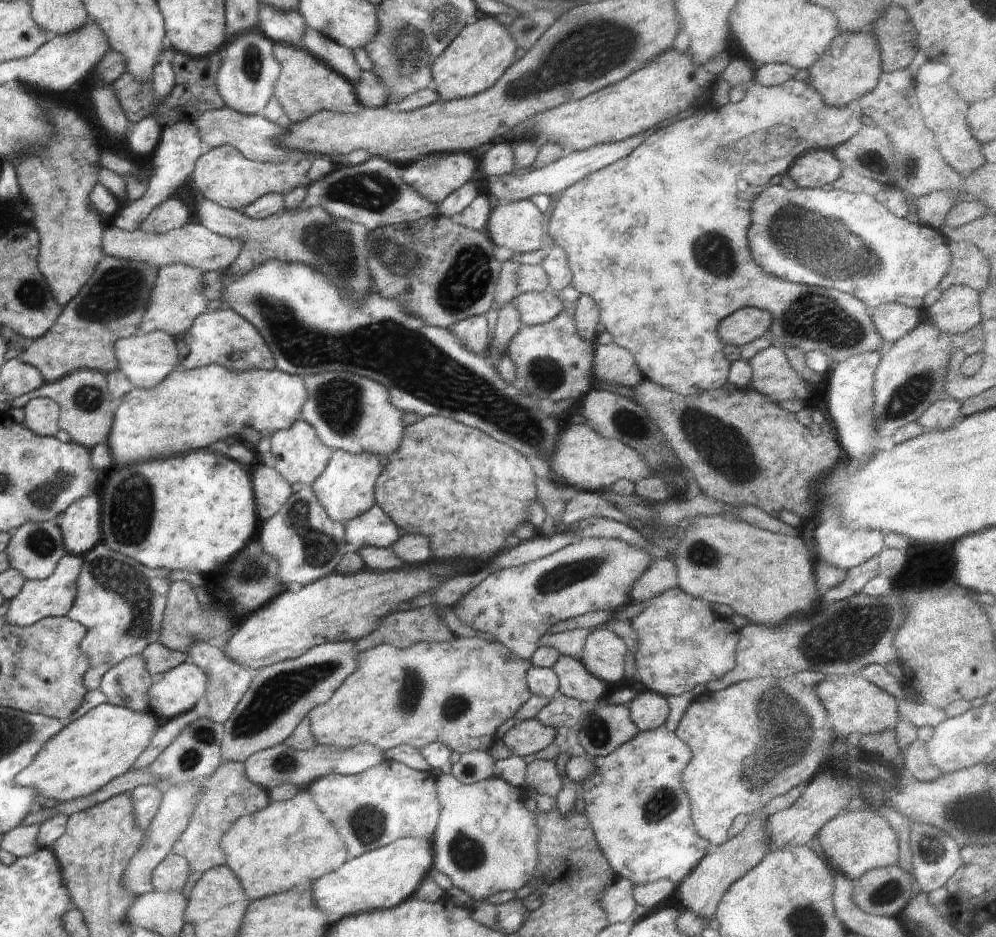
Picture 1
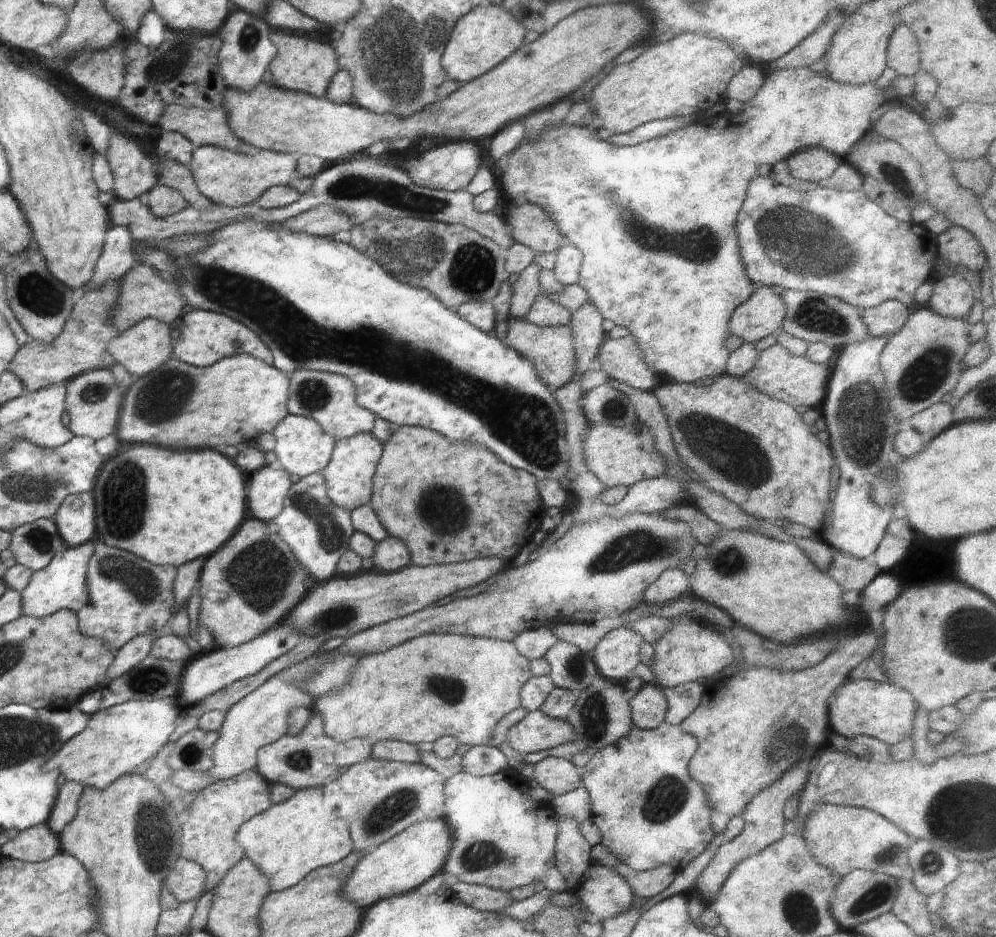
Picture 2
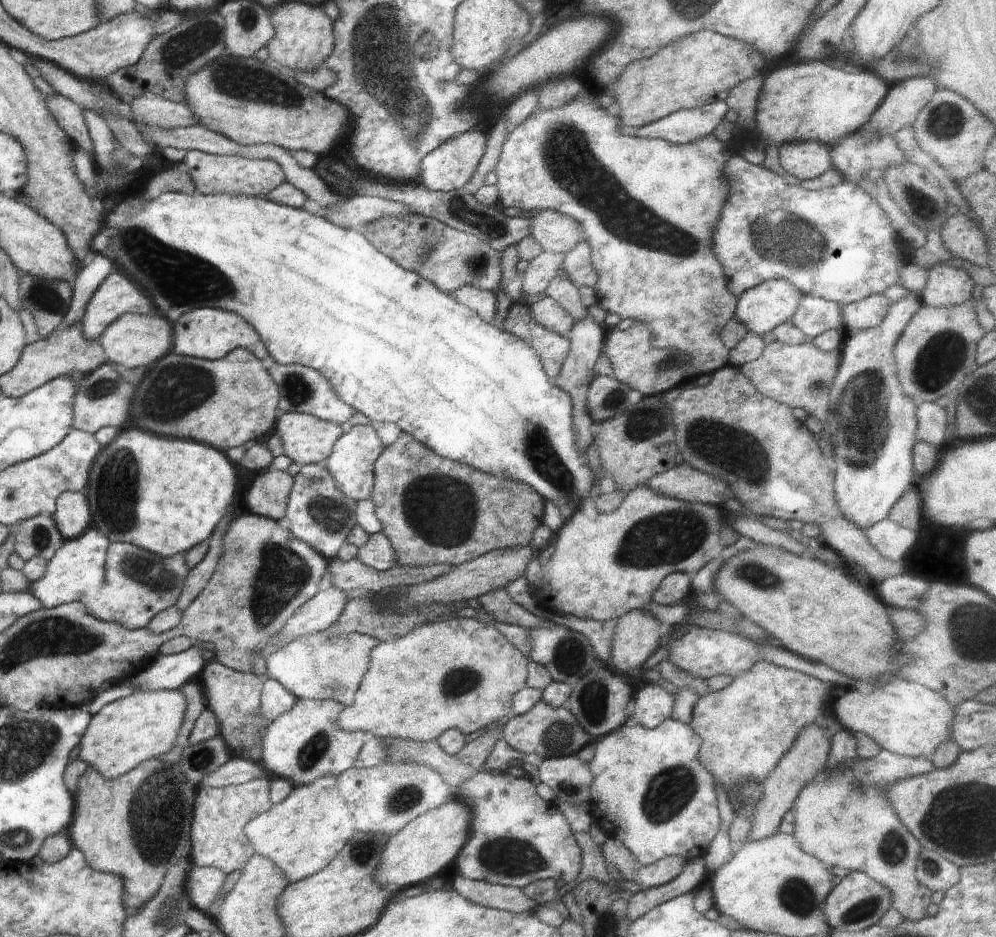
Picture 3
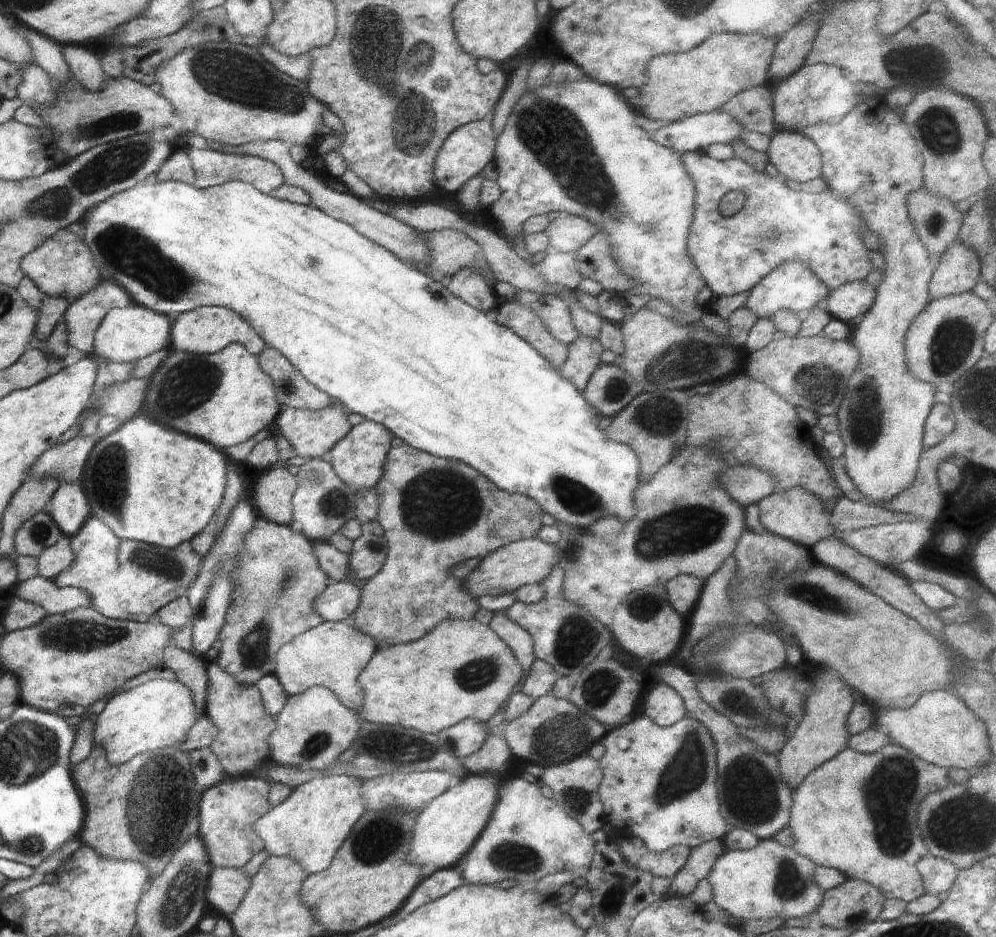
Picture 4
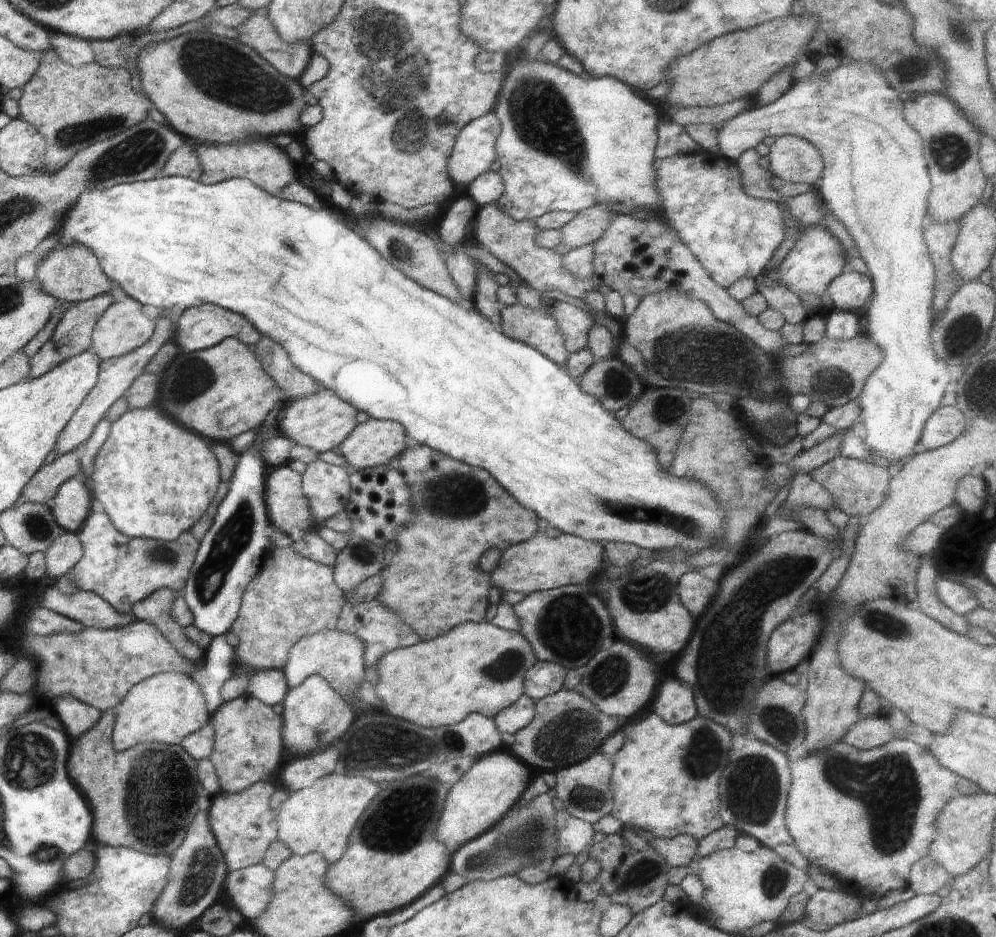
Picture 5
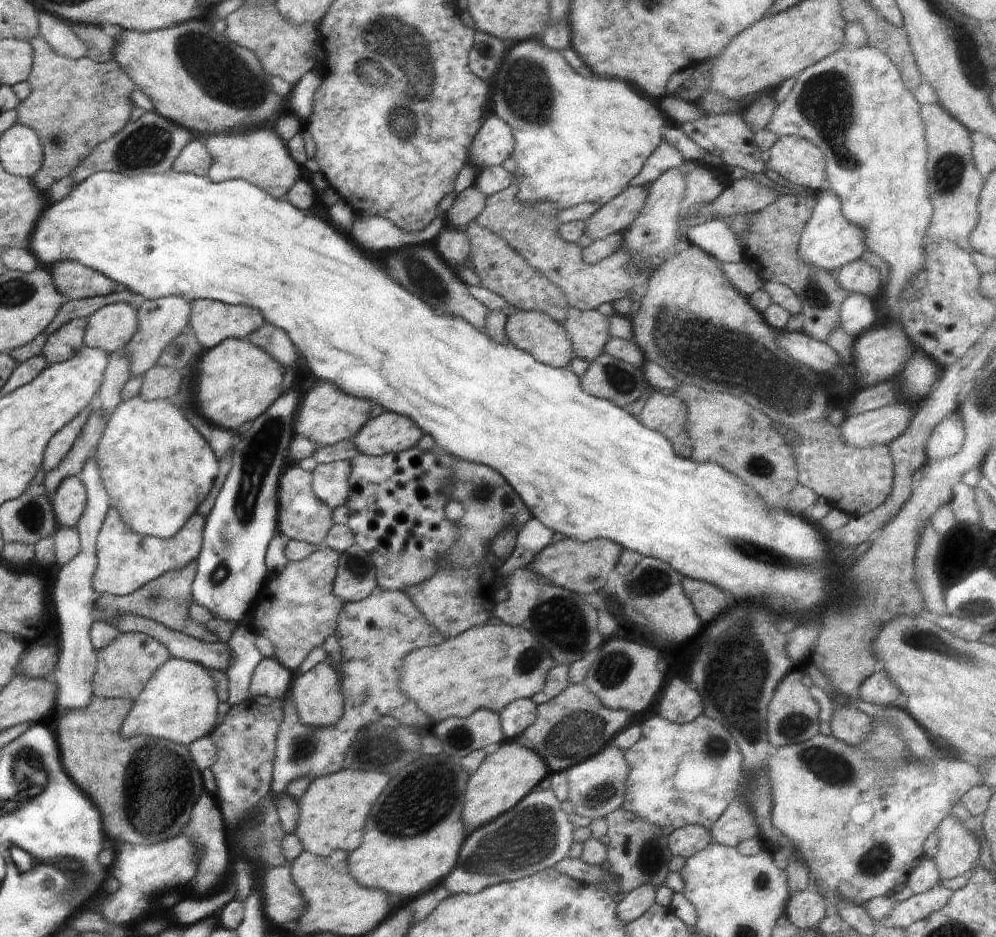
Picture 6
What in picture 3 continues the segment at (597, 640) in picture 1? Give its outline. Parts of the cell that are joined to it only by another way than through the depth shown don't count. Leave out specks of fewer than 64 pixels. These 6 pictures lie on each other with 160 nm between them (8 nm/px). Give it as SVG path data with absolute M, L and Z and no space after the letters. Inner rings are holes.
M646 607L622 615L613 630L611 657L606 665L616 673L631 675L661 646L665 627Z

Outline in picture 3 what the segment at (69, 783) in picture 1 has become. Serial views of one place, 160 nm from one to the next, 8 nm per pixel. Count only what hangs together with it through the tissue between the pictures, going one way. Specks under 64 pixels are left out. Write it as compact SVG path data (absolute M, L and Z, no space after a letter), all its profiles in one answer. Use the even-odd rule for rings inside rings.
M180 689L135 691L127 697L118 698L104 705L98 713L91 716L90 726L86 730L76 757L87 762L89 766L95 766L101 775L109 779L114 776L122 776L125 772L138 767L145 760L158 758L172 750L177 742L186 714L187 701Z

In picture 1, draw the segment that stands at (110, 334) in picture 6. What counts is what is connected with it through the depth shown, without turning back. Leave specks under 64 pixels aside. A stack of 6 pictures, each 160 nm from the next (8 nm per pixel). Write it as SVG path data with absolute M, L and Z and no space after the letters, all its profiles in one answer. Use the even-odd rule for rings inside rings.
M163 330L134 334L118 340L115 344L115 355L118 357L118 368L130 379L135 387L149 389L162 383L175 368L179 357L179 347Z

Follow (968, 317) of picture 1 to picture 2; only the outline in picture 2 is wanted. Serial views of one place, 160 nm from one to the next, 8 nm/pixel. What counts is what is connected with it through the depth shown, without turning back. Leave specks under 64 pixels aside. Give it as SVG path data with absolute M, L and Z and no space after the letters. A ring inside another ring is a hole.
M958 273L938 276L928 308L938 316L964 320L973 307L972 302L976 302L970 288L968 281Z

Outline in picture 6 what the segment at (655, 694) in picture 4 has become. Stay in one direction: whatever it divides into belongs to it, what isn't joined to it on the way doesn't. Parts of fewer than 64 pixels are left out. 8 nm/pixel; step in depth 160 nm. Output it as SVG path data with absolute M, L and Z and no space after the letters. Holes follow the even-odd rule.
M674 678L660 700L659 715L671 723L689 723L703 714L700 693L684 679Z

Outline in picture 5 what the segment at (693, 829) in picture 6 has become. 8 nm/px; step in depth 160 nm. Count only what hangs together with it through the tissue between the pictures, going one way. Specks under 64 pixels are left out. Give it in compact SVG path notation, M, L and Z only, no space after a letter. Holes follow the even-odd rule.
M681 834L665 839L656 837L649 845L657 850L671 866L690 866L694 858L698 857L699 841L691 834Z

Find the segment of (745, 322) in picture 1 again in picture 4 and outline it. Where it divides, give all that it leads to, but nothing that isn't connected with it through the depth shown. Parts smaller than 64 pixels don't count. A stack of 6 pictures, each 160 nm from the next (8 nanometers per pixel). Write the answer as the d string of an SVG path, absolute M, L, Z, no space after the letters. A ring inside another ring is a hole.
M786 261L774 267L749 290L745 306L756 313L758 318L771 317L777 310L788 309L803 317L811 308L822 304L829 294L829 288L817 277L808 263Z

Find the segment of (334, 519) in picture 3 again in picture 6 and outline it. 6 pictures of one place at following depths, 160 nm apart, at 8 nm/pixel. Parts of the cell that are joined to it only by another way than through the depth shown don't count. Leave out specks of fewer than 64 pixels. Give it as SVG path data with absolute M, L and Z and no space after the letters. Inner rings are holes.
M336 461L333 463L318 463L313 471L312 488L315 495L334 510L344 505L349 495L349 476L351 463Z

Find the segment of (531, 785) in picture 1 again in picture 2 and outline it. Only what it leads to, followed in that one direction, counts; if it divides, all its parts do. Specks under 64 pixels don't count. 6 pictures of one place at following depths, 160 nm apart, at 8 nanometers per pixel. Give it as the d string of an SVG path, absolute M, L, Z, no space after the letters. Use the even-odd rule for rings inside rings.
M545 758L534 766L536 782L554 797L578 788L582 773L582 768L566 758Z

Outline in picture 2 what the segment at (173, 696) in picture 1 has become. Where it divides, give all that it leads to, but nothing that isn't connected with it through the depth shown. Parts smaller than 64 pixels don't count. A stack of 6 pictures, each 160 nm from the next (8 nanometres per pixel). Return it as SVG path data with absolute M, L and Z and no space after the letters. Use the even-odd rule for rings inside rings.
M284 620L274 630L264 632L264 636L256 636L253 640L248 640L239 646L196 655L183 664L184 671L180 676L180 688L178 688L181 708L200 703L210 694L226 688L232 682L260 672L274 660L280 659L284 654L292 651L300 640L300 634L294 628L290 628L288 622Z

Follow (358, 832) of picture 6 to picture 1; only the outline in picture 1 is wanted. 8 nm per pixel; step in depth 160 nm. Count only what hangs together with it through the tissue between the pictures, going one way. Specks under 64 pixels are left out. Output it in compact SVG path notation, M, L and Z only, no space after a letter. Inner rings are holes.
M308 788L298 790L290 800L285 800L284 802L270 801L270 803L266 805L266 808L255 812L252 816L239 818L235 824L231 826L231 829L220 839L219 846L225 852L228 864L227 867L230 867L236 873L240 885L243 886L249 900L261 899L264 896L267 897L275 895L276 893L286 892L287 890L298 886L300 883L308 882L308 880L316 882L318 878L322 878L322 876L326 876L326 874L338 870L338 868L340 868L342 864L346 864L348 860L354 860L354 858L350 858L350 854L348 854L348 848L346 848L348 844L344 844L344 836L338 834L333 822L330 822L330 819L326 818L325 814L316 806L316 804L314 804L314 799Z

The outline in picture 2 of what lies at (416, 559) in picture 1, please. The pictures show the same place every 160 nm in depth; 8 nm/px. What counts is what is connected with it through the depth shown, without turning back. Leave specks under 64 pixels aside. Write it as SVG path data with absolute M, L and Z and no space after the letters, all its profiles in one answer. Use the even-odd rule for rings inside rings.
M388 535L382 542L376 543L370 567L382 573L396 572L411 565L410 558L412 556L406 544L401 539Z

